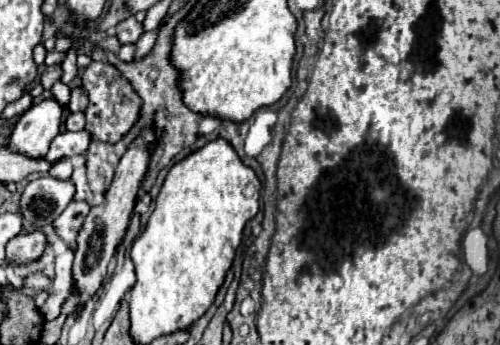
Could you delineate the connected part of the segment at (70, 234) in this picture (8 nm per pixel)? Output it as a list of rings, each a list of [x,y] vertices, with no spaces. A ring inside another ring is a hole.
[[[72,201],[62,215],[52,223],[54,231],[60,235],[60,239],[66,243],[68,249],[76,249],[76,235],[78,229],[82,227],[86,215],[90,211],[90,205],[84,201]]]

